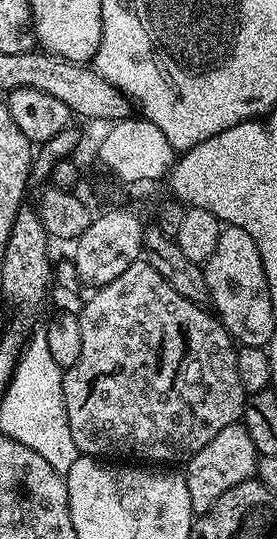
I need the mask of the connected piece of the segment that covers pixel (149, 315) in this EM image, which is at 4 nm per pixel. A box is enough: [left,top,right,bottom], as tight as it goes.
[62,258,248,462]

